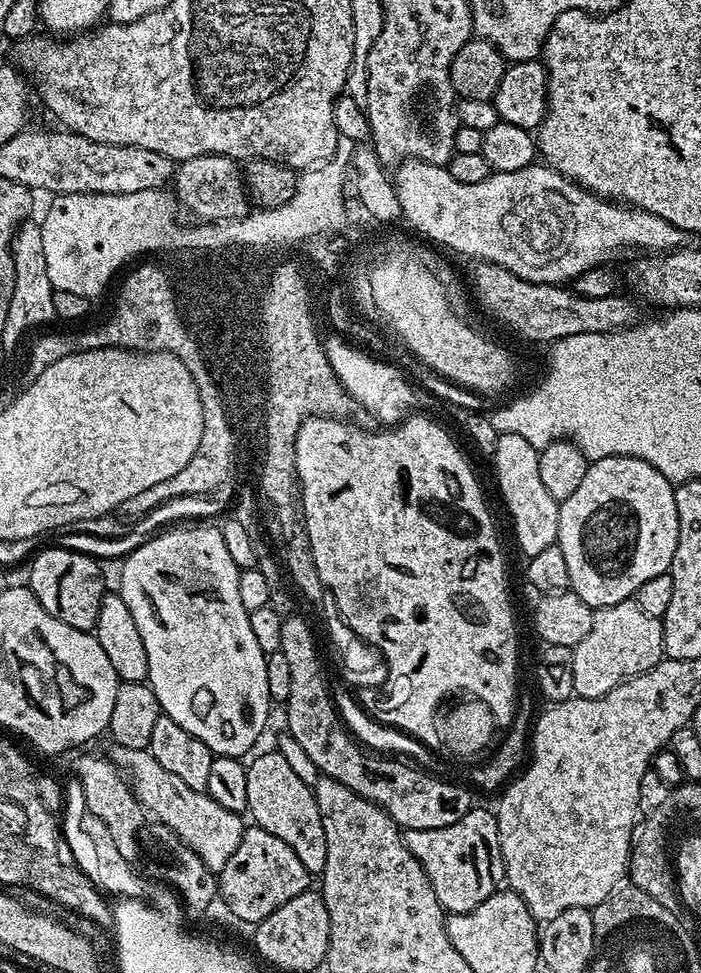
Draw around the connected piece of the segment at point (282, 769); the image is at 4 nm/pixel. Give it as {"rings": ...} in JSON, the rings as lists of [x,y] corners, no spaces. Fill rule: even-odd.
{"rings":[[[264,752],[261,756],[253,755],[247,765],[246,798],[247,815],[252,816],[251,823],[257,828],[282,838],[294,854],[298,854],[302,866],[309,874],[323,873],[326,866],[326,830],[322,830],[322,814],[318,814],[316,793],[311,783],[307,784],[296,773],[296,768],[280,752]]]}

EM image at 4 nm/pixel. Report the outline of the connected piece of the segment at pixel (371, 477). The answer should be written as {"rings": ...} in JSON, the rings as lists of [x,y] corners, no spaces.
{"rings":[[[412,414],[412,415],[410,415],[410,416],[408,416],[408,418],[407,418],[407,419],[403,419],[403,420],[402,420],[402,421],[401,421],[401,422],[399,422],[399,423],[397,423],[397,424],[396,424],[396,425],[395,425],[395,427],[393,427],[393,428],[392,428],[392,429],[391,429],[391,430],[393,430],[393,432],[384,432],[384,430],[377,430],[377,431],[364,431],[364,430],[362,430],[362,429],[360,429],[360,428],[356,428],[356,427],[355,427],[355,425],[353,425],[353,424],[352,424],[352,423],[351,423],[351,422],[349,422],[349,421],[346,421],[346,420],[336,420],[336,419],[332,419],[332,418],[330,418],[330,417],[328,417],[328,416],[310,416],[310,417],[308,417],[308,419],[306,419],[306,420],[303,420],[303,421],[302,421],[302,422],[301,422],[301,423],[300,423],[300,429],[299,429],[299,430],[298,430],[298,434],[297,434],[297,435],[296,435],[296,445],[295,445],[295,446],[294,446],[294,454],[295,454],[295,455],[296,455],[296,479],[297,479],[297,481],[298,481],[298,500],[299,500],[299,503],[301,503],[301,502],[302,502],[302,503],[304,503],[304,524],[302,524],[302,528],[303,528],[303,531],[305,531],[305,532],[307,532],[307,533],[308,533],[308,537],[309,537],[309,538],[310,538],[310,550],[314,550],[314,563],[315,563],[315,565],[316,565],[316,567],[317,567],[317,568],[318,568],[318,575],[319,575],[319,577],[320,577],[320,578],[321,578],[321,582],[323,582],[323,584],[324,584],[324,586],[325,586],[325,589],[326,589],[326,592],[327,592],[327,593],[328,593],[328,594],[330,594],[330,595],[332,595],[332,596],[333,596],[333,598],[334,598],[334,602],[336,602],[336,603],[337,603],[337,608],[338,608],[338,610],[339,610],[339,611],[340,611],[340,617],[341,617],[341,619],[343,619],[343,620],[344,620],[344,622],[345,622],[345,624],[347,624],[347,625],[348,625],[348,628],[349,628],[349,629],[350,629],[350,630],[351,630],[351,631],[352,631],[352,635],[353,635],[353,636],[357,636],[357,637],[359,637],[359,638],[361,638],[361,639],[362,639],[362,640],[363,640],[363,641],[364,641],[364,642],[365,642],[365,643],[367,643],[367,644],[371,644],[371,645],[372,645],[372,646],[373,646],[373,647],[374,647],[374,648],[376,648],[376,649],[377,649],[377,651],[379,651],[379,652],[380,652],[380,653],[381,653],[381,655],[382,655],[382,656],[383,656],[383,657],[384,657],[384,662],[385,662],[385,666],[387,666],[387,668],[388,668],[388,680],[387,680],[387,683],[386,683],[386,691],[387,691],[387,690],[388,690],[388,697],[386,697],[386,698],[385,698],[385,700],[384,700],[384,701],[382,701],[382,702],[381,702],[381,704],[380,704],[380,713],[378,713],[378,719],[379,719],[379,721],[380,721],[380,722],[381,722],[381,724],[384,724],[384,725],[388,725],[388,726],[390,726],[390,727],[392,727],[392,728],[396,728],[396,729],[399,729],[399,730],[401,730],[401,732],[404,732],[404,733],[408,733],[408,735],[409,735],[409,736],[413,736],[413,737],[416,737],[416,738],[417,738],[417,739],[418,739],[418,740],[420,740],[420,741],[421,741],[421,743],[423,743],[423,744],[425,744],[425,745],[427,745],[427,746],[436,746],[436,745],[439,745],[439,744],[440,744],[440,734],[439,734],[439,731],[438,731],[438,713],[439,713],[439,712],[440,712],[440,711],[441,711],[441,708],[440,708],[440,703],[442,703],[442,702],[443,702],[443,700],[444,700],[444,699],[446,699],[446,698],[447,698],[447,696],[452,696],[452,695],[454,695],[454,694],[455,694],[455,692],[464,692],[464,693],[460,693],[460,694],[467,694],[467,695],[468,695],[468,696],[469,696],[469,697],[471,697],[471,699],[473,699],[473,700],[481,700],[481,701],[482,701],[482,702],[486,702],[486,706],[490,706],[490,710],[491,710],[491,711],[492,711],[492,714],[493,714],[493,718],[494,718],[494,720],[495,720],[495,727],[496,727],[496,728],[497,728],[497,729],[500,729],[500,730],[504,730],[504,729],[506,729],[506,728],[507,728],[507,727],[508,727],[508,725],[509,725],[509,724],[510,724],[510,723],[511,723],[511,721],[512,721],[512,719],[514,719],[514,718],[515,718],[515,714],[516,714],[516,705],[517,705],[517,695],[518,695],[518,687],[517,687],[517,688],[516,688],[516,667],[518,667],[518,666],[519,666],[519,664],[520,664],[520,640],[519,640],[519,638],[518,638],[518,637],[516,637],[516,616],[515,616],[515,614],[514,614],[514,613],[512,613],[512,600],[511,600],[511,598],[510,598],[510,597],[508,597],[508,572],[507,572],[507,570],[506,570],[506,569],[504,569],[504,552],[503,552],[503,550],[502,550],[502,549],[500,549],[500,536],[499,536],[499,534],[498,534],[498,533],[496,533],[496,524],[495,524],[495,522],[494,522],[494,521],[492,521],[492,512],[491,512],[491,510],[490,510],[490,509],[488,509],[488,504],[487,504],[487,502],[486,502],[486,501],[484,501],[484,492],[483,492],[483,490],[482,490],[482,489],[480,489],[480,484],[479,484],[479,482],[478,482],[478,481],[476,481],[476,472],[475,472],[475,470],[474,470],[474,469],[472,469],[472,464],[471,464],[471,462],[470,462],[470,461],[468,461],[468,460],[467,460],[467,458],[466,458],[466,457],[464,457],[464,452],[463,452],[463,450],[462,450],[462,449],[460,449],[460,448],[459,448],[459,446],[458,446],[458,445],[456,445],[456,440],[455,440],[455,438],[454,438],[454,437],[452,437],[452,436],[451,436],[451,434],[450,434],[450,433],[448,433],[448,432],[447,432],[447,430],[446,430],[446,429],[444,429],[444,428],[443,428],[443,426],[442,426],[442,425],[440,425],[440,424],[439,424],[439,422],[438,422],[438,421],[436,421],[436,420],[431,420],[431,418],[430,418],[430,417],[428,417],[428,416],[420,416],[420,415],[421,415],[421,414]]]}

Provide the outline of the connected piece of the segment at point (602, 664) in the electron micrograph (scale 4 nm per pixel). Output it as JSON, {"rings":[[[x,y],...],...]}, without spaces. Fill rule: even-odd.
{"rings":[[[632,600],[614,606],[597,608],[592,613],[590,634],[572,649],[574,658],[574,693],[587,700],[602,698],[610,690],[624,684],[665,659],[664,625],[638,610]]]}

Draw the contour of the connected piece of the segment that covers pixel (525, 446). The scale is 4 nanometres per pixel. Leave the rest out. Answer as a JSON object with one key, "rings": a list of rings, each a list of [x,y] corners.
{"rings":[[[509,432],[499,433],[497,438],[497,448],[490,457],[492,468],[496,471],[496,484],[500,487],[500,496],[504,499],[504,504],[508,507],[508,516],[512,519],[512,532],[516,535],[516,544],[524,551],[525,557],[539,554],[546,550],[546,546],[558,541],[558,522],[560,521],[560,504],[554,498],[550,498],[550,493],[546,491],[546,486],[542,486],[542,478],[538,474],[538,462],[540,454],[538,449],[530,446],[522,434],[510,434]]]}

